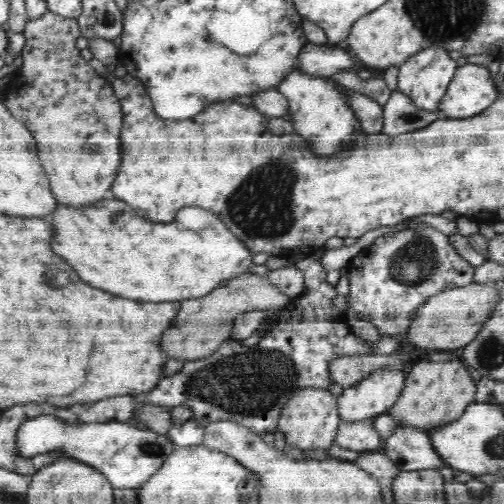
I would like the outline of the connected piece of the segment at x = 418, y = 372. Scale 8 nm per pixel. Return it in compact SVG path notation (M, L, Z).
M427 359L410 366L404 389L397 402L388 410L400 423L414 426L426 434L444 423L452 422L476 401L477 383L472 379L466 364L458 359Z

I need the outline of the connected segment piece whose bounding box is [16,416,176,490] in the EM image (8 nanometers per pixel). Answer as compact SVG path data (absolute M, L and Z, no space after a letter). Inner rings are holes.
M38 416L32 420L26 420L20 424L16 432L16 449L20 451L20 456L30 458L44 453L60 453L60 456L76 460L80 463L96 468L98 472L104 474L108 481L112 482L114 488L136 488L139 489L160 466L164 464L165 458L176 449L176 446L164 436L137 425L134 422L120 422L112 420L106 424L62 424L60 420L52 416Z

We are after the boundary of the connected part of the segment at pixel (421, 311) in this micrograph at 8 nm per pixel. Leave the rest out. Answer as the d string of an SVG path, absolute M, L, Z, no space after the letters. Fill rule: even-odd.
M470 284L461 288L446 290L441 294L428 298L424 305L416 308L413 322L408 330L408 342L424 348L438 348L438 352L448 352L463 347L477 338L481 328L489 320L493 307L500 303L501 295L493 284Z

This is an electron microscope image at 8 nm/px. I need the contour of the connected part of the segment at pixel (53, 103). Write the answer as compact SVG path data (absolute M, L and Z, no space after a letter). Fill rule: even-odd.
M48 11L46 14L40 16L40 18L35 18L34 20L29 20L24 27L23 34L26 38L25 45L21 50L20 54L24 59L21 72L27 77L27 82L24 82L24 85L20 90L14 94L12 97L6 95L6 98L3 100L3 103L8 110L11 111L12 116L17 118L22 123L27 126L27 129L32 133L34 140L36 141L38 156L42 165L42 168L45 170L45 173L48 175L50 180L50 186L52 194L58 203L63 203L64 206L92 206L94 202L100 202L102 198L105 198L111 195L112 183L116 174L118 174L118 168L121 164L121 126L123 122L123 114L121 109L120 101L118 97L114 94L111 83L105 77L101 77L96 73L94 68L82 58L80 55L80 49L75 45L75 41L78 37L81 36L79 31L79 26L74 18L64 18L60 15L54 14L53 12Z

